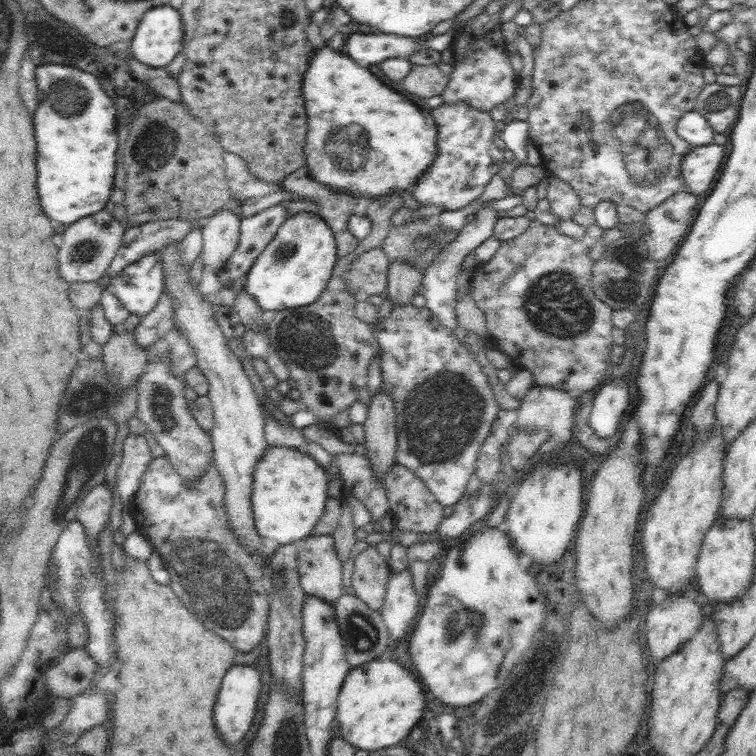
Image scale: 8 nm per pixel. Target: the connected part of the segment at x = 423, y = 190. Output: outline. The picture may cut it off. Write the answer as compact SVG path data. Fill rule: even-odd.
M460 102L458 105L444 103L438 108L431 109L430 112L438 131L438 138L436 138L438 158L432 161L428 172L424 173L419 181L416 181L408 190L413 194L418 204L422 204L422 207L431 204L442 207L444 211L463 209L484 192L490 178L504 166L508 155L495 144L498 134L491 112L478 111L466 102Z

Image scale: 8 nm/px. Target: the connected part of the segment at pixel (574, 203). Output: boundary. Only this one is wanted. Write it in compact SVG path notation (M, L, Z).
M550 173L547 185L547 199L554 216L561 220L572 220L574 214L579 210L579 194L566 181Z

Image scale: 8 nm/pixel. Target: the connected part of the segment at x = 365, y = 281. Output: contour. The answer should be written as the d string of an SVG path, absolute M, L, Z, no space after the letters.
M382 247L373 248L368 252L358 252L358 258L349 264L345 272L347 289L357 299L365 299L371 294L381 295L386 292L387 276L390 261Z

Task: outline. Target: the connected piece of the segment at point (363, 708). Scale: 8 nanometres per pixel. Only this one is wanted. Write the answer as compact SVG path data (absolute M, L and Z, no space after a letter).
M374 660L351 668L337 700L341 737L356 749L378 750L398 744L410 734L426 706L420 682L394 660Z

